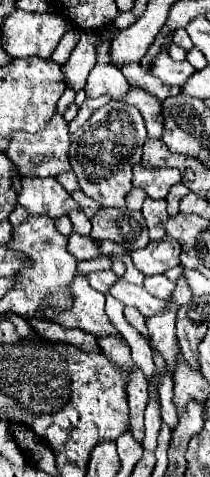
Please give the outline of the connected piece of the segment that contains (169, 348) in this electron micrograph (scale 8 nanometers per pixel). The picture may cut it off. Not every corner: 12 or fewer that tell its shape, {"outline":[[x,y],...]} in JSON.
{"outline":[[169,301],[165,313],[147,319],[151,347],[175,371],[179,353],[175,337],[177,305]]}

